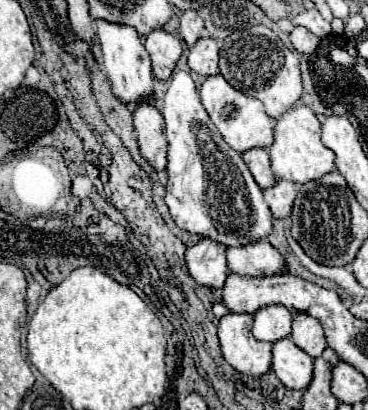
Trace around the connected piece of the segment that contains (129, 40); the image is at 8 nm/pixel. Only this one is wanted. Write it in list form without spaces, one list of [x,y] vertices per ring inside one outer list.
[[[96,21],[96,35],[102,49],[102,65],[106,77],[112,83],[112,93],[122,103],[136,103],[152,95],[152,69],[150,69],[150,55],[138,35],[138,31],[130,25],[114,25],[110,21]]]

